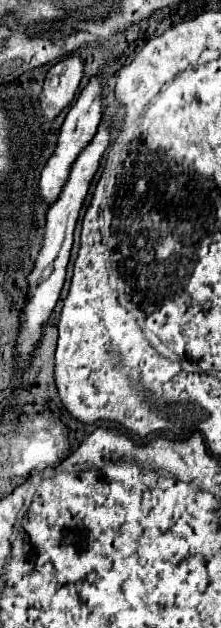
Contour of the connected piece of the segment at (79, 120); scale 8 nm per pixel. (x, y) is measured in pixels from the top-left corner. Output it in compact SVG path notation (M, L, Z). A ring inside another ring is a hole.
M94 77L90 79L88 87L84 87L80 99L72 105L72 109L68 111L66 119L64 119L64 125L62 125L62 131L60 131L60 137L58 137L58 145L56 145L56 151L54 155L48 159L46 167L42 169L42 175L40 175L40 181L38 181L38 195L42 199L42 203L46 207L50 207L52 203L56 203L56 199L60 197L62 193L62 187L66 185L68 181L68 175L70 175L70 167L74 165L76 157L82 153L82 149L94 139L96 131L98 131L98 125L100 125L100 119L102 119L102 99L100 99L100 79Z

